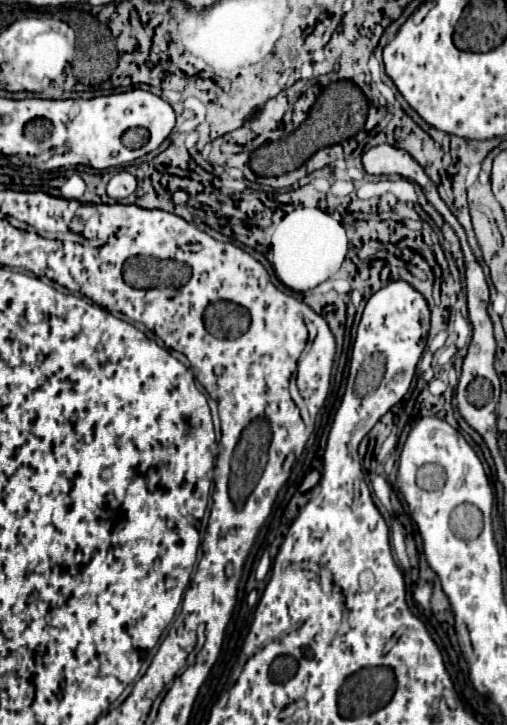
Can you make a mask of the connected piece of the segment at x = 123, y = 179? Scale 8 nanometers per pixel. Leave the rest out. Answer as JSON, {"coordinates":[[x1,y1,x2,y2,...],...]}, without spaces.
{"coordinates":[[119,171,115,177,111,177,111,181,107,185,107,195,111,199,119,201,119,199,129,197,135,191,135,187,137,187,135,177,131,177,131,173,127,173,127,171]]}

